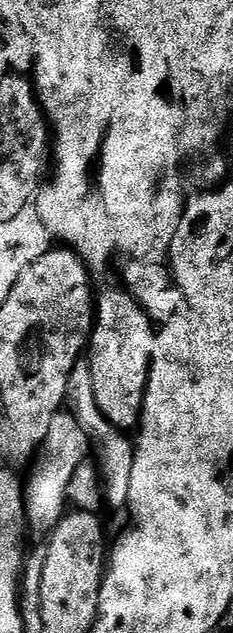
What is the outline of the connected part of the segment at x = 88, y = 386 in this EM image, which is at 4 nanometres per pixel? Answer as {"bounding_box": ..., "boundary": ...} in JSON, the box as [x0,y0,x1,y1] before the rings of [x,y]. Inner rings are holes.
{"bounding_box":[66,360,134,511],"boundary":[[[81,360],[74,364],[74,368],[70,372],[70,381],[66,383],[66,406],[70,413],[76,417],[78,424],[82,424],[82,432],[86,432],[91,449],[94,451],[95,461],[102,471],[104,497],[107,505],[109,507],[112,505],[114,509],[123,511],[129,505],[131,497],[134,477],[132,465],[134,442],[125,431],[110,424],[110,420],[106,420],[102,408],[98,408],[98,400],[94,398],[94,372],[91,361]]]}

